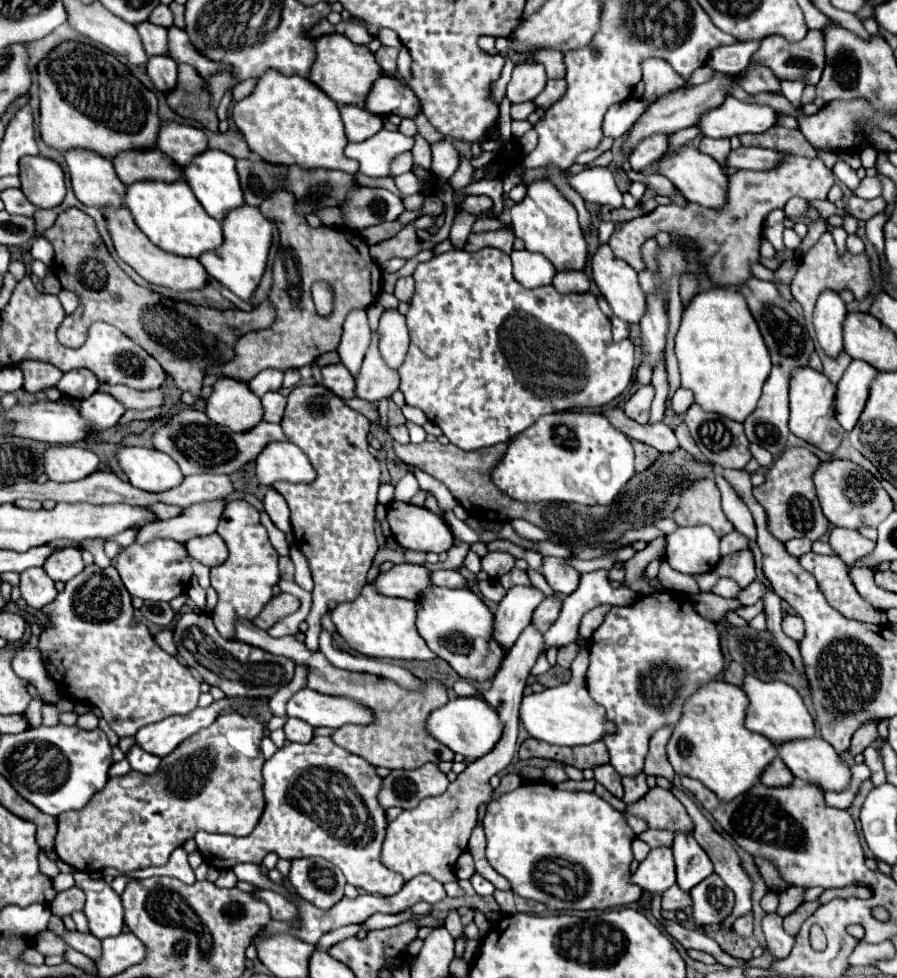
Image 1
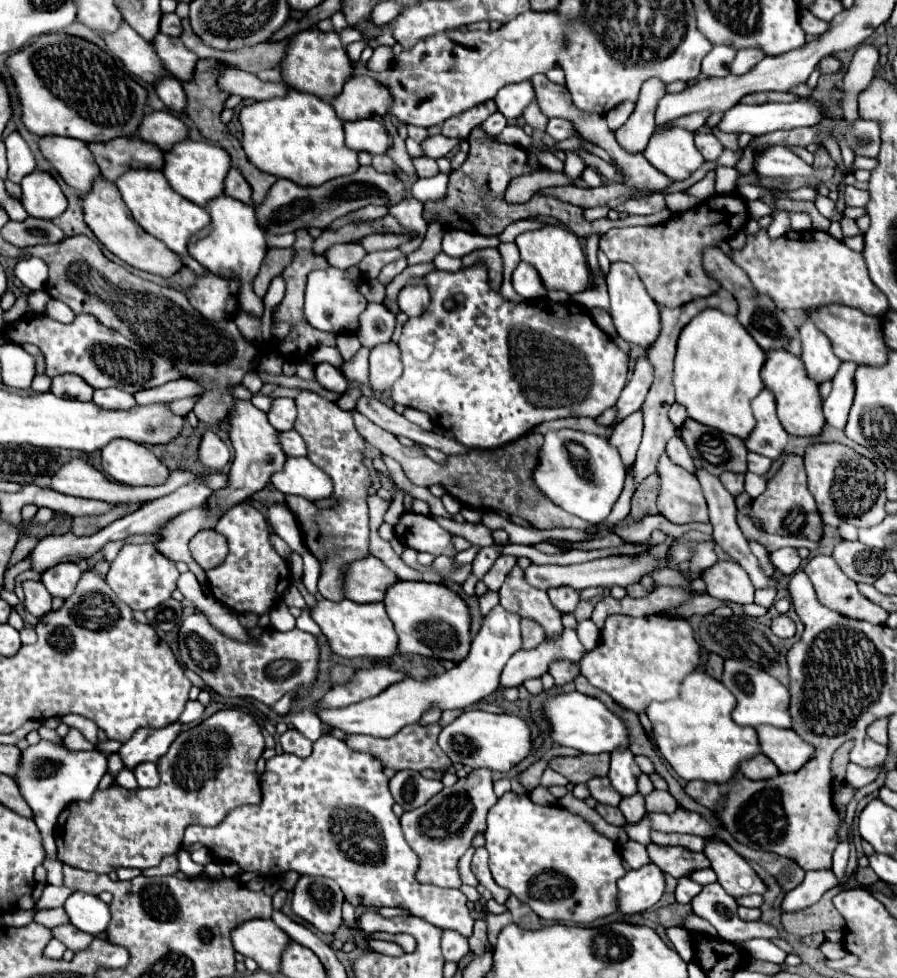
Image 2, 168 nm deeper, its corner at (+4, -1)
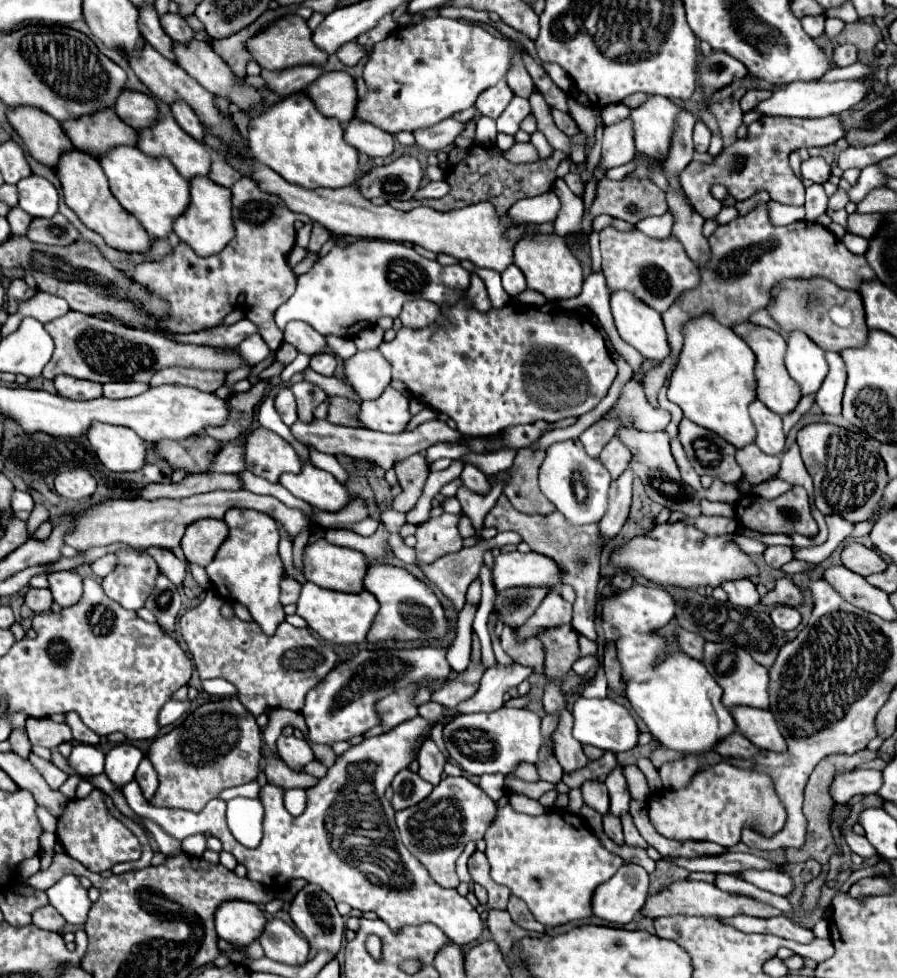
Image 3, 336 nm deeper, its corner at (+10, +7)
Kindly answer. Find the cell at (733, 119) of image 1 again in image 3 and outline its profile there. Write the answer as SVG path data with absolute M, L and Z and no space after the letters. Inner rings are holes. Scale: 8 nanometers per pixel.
M861 80L849 82L791 82L785 90L773 92L769 100L763 100L755 106L755 112L763 116L801 116L801 118L823 118L831 114L839 114L843 110L853 108L857 102L865 98L869 88Z

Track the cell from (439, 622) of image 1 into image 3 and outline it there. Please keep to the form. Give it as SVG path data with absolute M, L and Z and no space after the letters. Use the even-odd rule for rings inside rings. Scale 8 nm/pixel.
M371 564L363 580L365 590L371 590L381 604L377 618L367 636L369 642L383 640L443 640L447 634L445 608L433 594L433 590L405 568L389 564Z

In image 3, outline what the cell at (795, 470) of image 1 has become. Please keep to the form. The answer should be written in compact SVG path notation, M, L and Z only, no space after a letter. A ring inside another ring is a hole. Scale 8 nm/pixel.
M793 486L789 492L765 500L755 494L745 494L735 504L735 516L741 522L741 526L757 530L761 534L803 534L803 536L815 536L817 534L817 522L813 520L807 504L807 494L803 486Z

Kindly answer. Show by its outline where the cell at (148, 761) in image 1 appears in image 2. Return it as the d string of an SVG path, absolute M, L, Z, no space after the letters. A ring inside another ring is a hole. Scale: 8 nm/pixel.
M139 764L135 768L135 778L139 782L139 788L155 788L159 784L159 772L155 764Z

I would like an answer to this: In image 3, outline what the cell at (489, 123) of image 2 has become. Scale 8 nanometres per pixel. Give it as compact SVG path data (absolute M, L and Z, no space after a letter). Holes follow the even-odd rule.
M445 118L441 120L439 124L433 124L429 128L421 128L421 130L415 130L413 136L415 136L415 142L429 150L429 152L439 152L443 150L445 146L453 144L455 136L461 134L463 130L467 128L467 124L461 124L457 122L455 118Z

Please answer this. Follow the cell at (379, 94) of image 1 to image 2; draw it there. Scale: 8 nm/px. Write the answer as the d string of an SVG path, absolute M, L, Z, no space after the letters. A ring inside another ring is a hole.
M351 76L331 106L343 122L371 118L375 114L383 116L391 108L391 94L371 76Z

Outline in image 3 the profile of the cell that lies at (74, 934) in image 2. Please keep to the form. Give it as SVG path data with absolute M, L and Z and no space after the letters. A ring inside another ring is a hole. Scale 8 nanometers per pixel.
M49 904L49 906L43 906L39 910L33 912L33 924L43 928L43 930L51 930L51 932L61 932L65 928L65 920L63 916L59 916L59 912Z

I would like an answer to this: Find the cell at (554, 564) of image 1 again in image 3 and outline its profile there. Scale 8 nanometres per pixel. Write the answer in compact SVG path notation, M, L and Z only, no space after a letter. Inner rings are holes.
M549 590L535 614L519 628L519 638L535 636L539 628L545 626L559 626L571 622L571 604L561 598L557 590Z

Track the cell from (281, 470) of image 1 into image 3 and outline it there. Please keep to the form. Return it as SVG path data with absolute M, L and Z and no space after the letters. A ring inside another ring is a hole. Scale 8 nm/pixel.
M301 460L299 474L285 472L281 474L279 482L295 498L301 498L307 504L323 508L323 510L339 510L349 500L347 488L339 484L333 474L309 464L307 460Z

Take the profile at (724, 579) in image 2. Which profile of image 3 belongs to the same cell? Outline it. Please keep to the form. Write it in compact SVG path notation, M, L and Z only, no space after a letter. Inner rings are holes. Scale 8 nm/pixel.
M745 578L727 580L721 584L721 588L727 592L729 602L733 602L737 606L751 608L751 606L759 604L759 592L751 580L745 580Z

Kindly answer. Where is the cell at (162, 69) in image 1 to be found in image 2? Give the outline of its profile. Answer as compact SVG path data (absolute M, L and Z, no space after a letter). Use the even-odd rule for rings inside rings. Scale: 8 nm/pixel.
M167 78L161 82L161 86L155 86L155 90L167 108L171 108L179 114L185 114L185 92L183 92L179 80Z

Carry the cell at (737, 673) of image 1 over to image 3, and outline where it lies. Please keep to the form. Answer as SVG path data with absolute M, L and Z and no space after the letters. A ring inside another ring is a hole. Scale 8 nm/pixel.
M679 628L679 630L677 630L677 640L679 640L679 644L681 644L681 650L683 650L687 656L691 656L691 658L695 658L695 660L703 660L703 648L705 648L703 636L697 636L697 634L693 634L693 632L687 632L687 630Z

